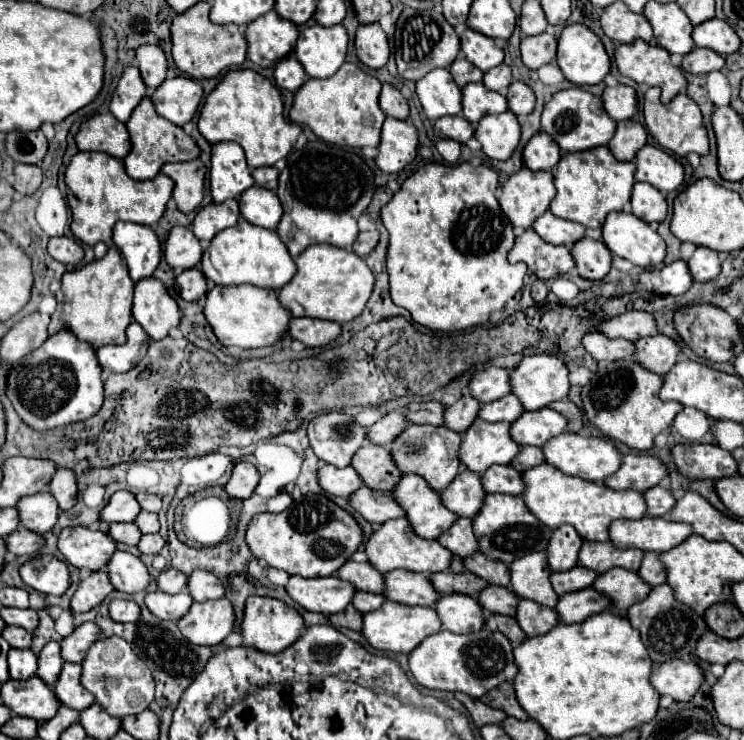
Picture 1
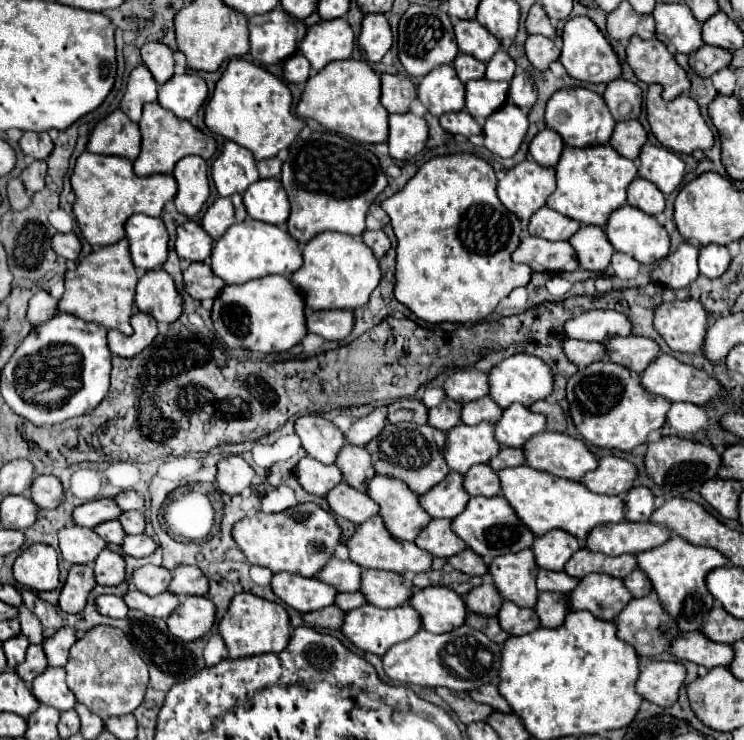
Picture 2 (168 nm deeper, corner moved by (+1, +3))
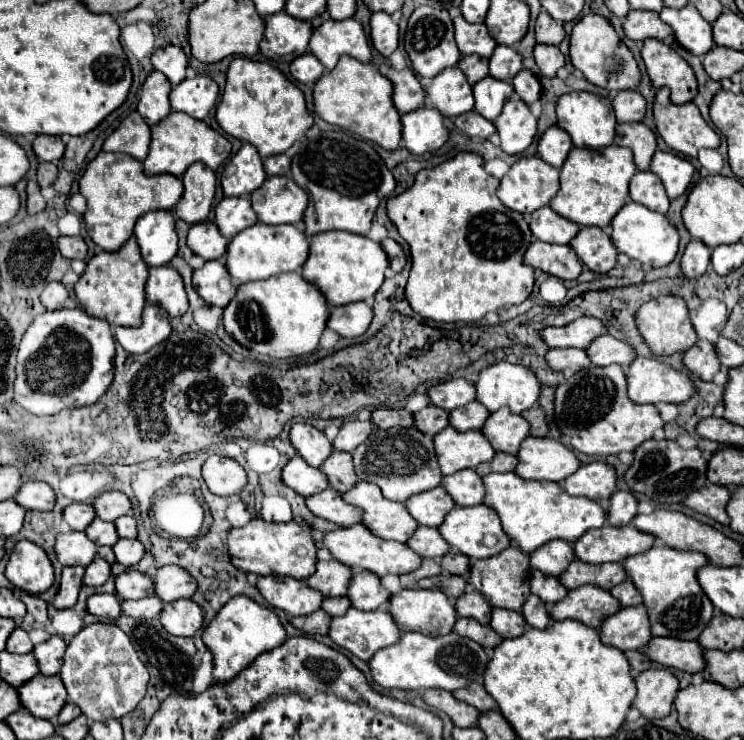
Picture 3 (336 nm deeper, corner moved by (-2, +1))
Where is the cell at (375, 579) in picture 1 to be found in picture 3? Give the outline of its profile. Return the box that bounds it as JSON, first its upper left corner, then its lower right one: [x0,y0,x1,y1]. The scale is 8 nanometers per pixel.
[305,560,351,596]

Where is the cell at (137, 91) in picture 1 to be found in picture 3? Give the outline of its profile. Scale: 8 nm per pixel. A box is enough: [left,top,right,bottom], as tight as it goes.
[139,70,171,126]

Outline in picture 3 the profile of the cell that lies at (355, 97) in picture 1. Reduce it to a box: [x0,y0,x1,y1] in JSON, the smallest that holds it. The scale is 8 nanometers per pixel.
[313,56,401,150]

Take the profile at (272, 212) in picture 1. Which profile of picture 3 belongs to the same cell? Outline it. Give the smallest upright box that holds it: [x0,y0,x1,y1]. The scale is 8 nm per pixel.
[251,176,309,224]

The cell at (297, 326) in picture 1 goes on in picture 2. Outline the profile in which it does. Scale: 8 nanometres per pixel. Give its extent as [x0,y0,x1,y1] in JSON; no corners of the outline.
[306,312,354,340]

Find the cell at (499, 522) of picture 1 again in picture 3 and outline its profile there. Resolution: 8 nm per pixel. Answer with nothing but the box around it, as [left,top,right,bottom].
[439,504,511,558]

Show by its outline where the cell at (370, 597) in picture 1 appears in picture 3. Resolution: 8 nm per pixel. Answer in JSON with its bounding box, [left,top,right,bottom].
[321,596,351,616]

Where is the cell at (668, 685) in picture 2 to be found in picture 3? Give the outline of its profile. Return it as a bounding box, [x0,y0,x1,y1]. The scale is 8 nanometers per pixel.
[633,668,679,720]

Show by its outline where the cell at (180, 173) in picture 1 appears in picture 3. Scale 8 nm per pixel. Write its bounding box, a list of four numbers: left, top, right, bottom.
[175,162,217,224]

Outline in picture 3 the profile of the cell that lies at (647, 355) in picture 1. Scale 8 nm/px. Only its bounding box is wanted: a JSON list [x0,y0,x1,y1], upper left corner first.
[585,334,635,368]

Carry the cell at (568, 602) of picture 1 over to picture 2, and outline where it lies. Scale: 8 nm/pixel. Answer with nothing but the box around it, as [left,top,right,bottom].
[536,592,570,628]

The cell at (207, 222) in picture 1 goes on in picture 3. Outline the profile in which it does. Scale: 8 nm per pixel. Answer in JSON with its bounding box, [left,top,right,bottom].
[215,196,259,240]

